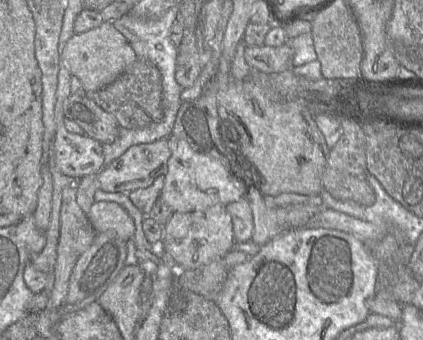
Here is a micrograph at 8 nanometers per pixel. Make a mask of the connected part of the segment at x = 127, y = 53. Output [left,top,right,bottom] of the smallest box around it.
[63,22,136,93]

